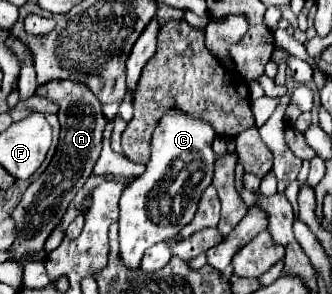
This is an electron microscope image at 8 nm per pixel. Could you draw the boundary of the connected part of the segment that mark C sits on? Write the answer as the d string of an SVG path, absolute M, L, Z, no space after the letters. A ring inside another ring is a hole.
M178 107L164 111L152 133L152 155L146 171L136 177L120 197L120 257L128 269L138 269L146 249L160 241L168 241L192 221L202 191L212 181L214 127ZM170 171L170 177L168 177Z

